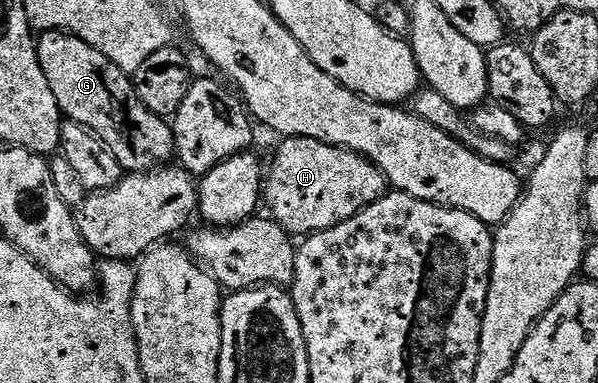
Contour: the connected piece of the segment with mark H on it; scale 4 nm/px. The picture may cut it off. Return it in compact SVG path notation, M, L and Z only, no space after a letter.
M287 137L281 142L274 166L269 166L264 181L264 205L270 208L269 216L277 221L291 235L309 235L328 231L348 219L352 219L362 209L386 196L388 182L386 176L375 165L351 149L341 149L339 145L329 145L307 137Z

